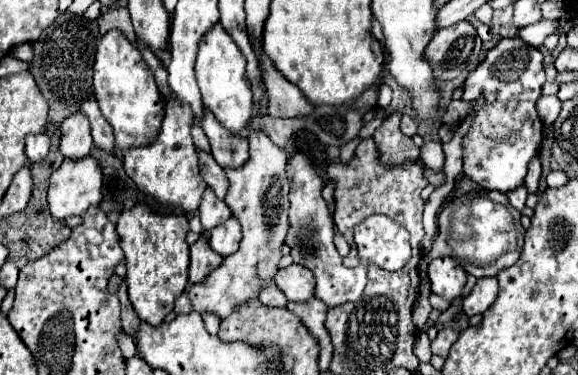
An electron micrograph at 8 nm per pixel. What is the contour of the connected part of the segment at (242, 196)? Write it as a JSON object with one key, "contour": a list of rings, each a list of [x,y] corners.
{"contour":[[[249,133],[249,159],[239,169],[225,169],[229,179],[229,189],[225,203],[243,227],[243,239],[239,249],[225,257],[223,263],[211,273],[211,277],[189,289],[193,301],[193,311],[197,313],[217,313],[221,319],[229,317],[241,301],[257,297],[257,277],[273,279],[277,273],[277,263],[281,259],[281,245],[285,233],[289,231],[287,209],[289,209],[289,181],[285,175],[287,153],[277,147],[265,133]]]}

